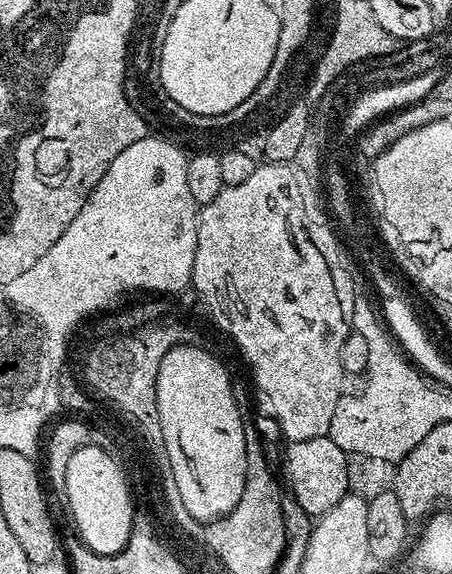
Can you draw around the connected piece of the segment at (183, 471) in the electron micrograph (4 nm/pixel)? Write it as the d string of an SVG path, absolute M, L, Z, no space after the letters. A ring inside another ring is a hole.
M181 342L172 348L158 372L156 387L157 418L161 420L162 438L165 439L166 454L173 467L174 491L180 495L184 508L196 520L209 522L229 516L244 493L248 474L248 455L244 428L244 416L232 389L232 380L224 369L224 364L216 356L211 356L204 348L195 348L192 342Z

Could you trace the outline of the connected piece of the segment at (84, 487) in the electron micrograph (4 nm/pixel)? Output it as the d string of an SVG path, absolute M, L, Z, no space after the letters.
M87 445L70 458L66 467L66 506L80 531L79 539L99 556L121 552L132 537L133 515L123 477L112 464L113 458L98 446Z

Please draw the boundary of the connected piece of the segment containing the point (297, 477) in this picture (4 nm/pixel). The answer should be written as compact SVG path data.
M329 436L318 438L306 438L305 440L294 440L287 445L288 453L284 456L284 472L288 475L290 495L302 506L302 510L309 518L319 518L328 512L344 496L349 495L350 483L348 481L349 457L342 449L332 441Z

